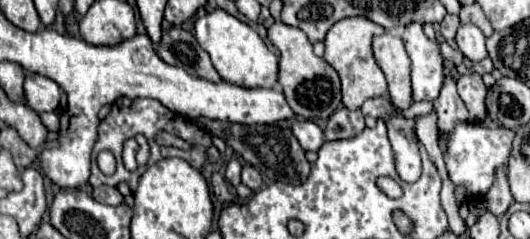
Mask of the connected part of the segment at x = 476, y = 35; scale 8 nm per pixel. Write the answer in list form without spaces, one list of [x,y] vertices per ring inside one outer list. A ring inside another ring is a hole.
[[[461,24],[457,30],[457,46],[463,52],[465,58],[469,58],[471,62],[483,60],[487,58],[487,50],[485,50],[485,36],[483,32],[473,26],[473,24]]]

